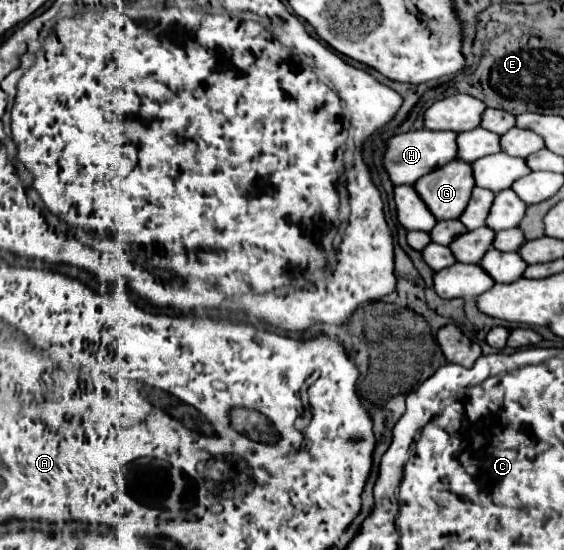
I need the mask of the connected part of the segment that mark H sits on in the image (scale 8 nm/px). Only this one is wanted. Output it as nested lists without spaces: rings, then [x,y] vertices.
[[[422,128],[388,138],[382,162],[384,162],[384,170],[390,176],[390,182],[394,186],[402,186],[402,184],[414,184],[418,178],[432,172],[434,168],[440,168],[450,160],[456,160],[456,152],[458,152],[456,132],[434,132]]]

